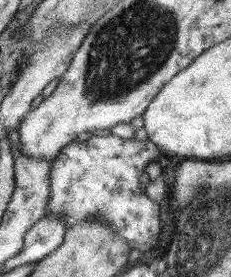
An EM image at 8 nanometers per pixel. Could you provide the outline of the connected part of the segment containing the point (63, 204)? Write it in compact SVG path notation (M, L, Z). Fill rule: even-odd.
M92 135L86 141L73 140L59 152L49 170L49 198L45 206L45 216L53 215L65 221L66 231L83 221L101 221L120 238L131 250L149 251L155 247L160 233L161 206L149 199L139 188L138 180L150 161L158 161L161 149L153 141L123 139L116 135Z

